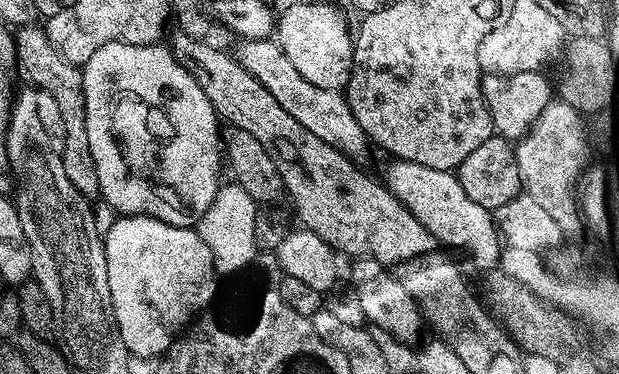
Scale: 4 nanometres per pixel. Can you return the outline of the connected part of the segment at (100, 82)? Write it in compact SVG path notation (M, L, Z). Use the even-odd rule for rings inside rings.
M156 41L151 42L104 42L93 54L91 54L86 61L83 63L83 69L81 70L81 84L83 86L83 100L85 101L85 120L87 124L87 144L91 144L91 160L95 160L95 176L97 177L97 188L100 197L105 197L105 202L110 206L111 209L117 210L118 215L124 216L127 214L146 214L152 218L158 218L163 220L167 224L172 226L189 226L190 223L194 221L202 211L206 210L211 203L213 203L213 198L219 192L219 181L217 182L217 173L223 170L223 150L222 150L222 135L219 133L219 126L217 130L217 125L219 125L219 119L215 108L211 104L211 100L207 100L207 96L203 92L203 88L199 88L199 84L195 84L195 78L187 72L187 68L183 68L175 60L172 49L168 45L157 46Z

